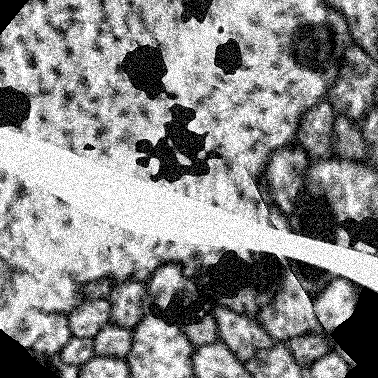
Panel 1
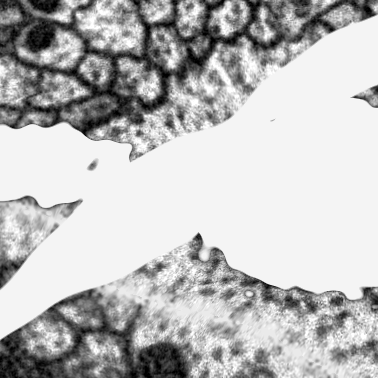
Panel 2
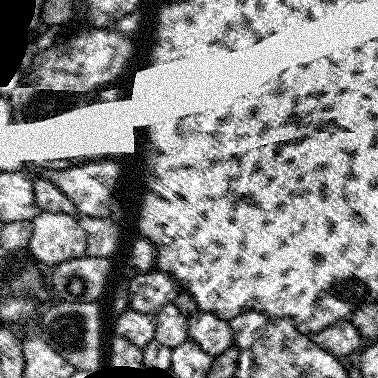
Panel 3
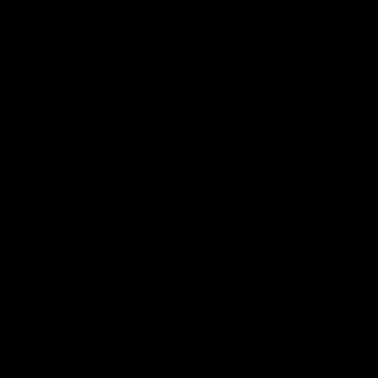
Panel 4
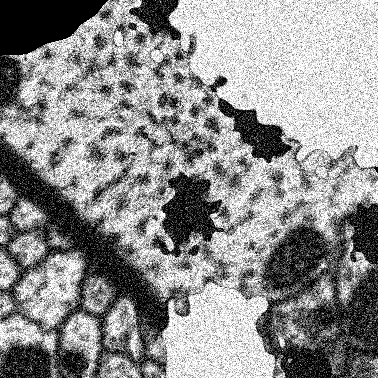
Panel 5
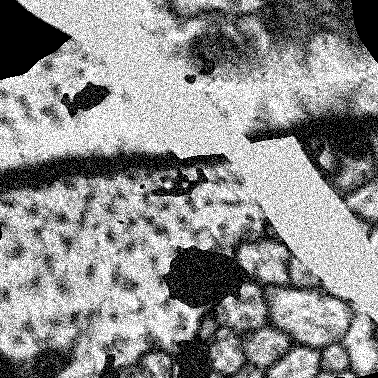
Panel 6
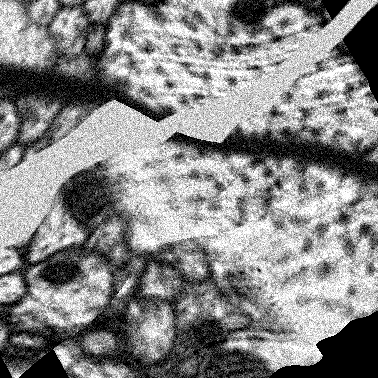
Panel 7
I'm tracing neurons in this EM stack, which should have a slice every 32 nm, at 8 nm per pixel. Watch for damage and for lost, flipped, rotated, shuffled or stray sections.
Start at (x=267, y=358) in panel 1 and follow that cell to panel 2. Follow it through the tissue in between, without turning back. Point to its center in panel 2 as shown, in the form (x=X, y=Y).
(x=7, y=83)

